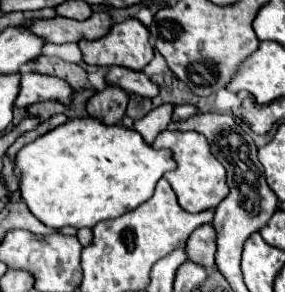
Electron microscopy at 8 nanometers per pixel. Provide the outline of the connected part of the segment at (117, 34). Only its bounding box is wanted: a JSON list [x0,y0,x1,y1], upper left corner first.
[79,19,153,71]

